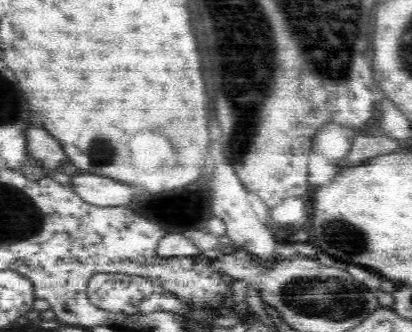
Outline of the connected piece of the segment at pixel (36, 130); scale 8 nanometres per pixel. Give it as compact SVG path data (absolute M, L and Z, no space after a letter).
M27 127L27 155L43 163L41 167L46 172L60 171L61 165L67 161L61 142L41 127Z

